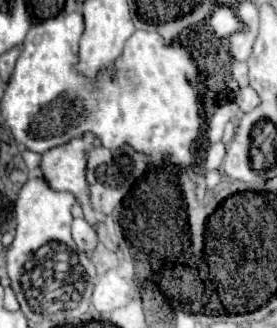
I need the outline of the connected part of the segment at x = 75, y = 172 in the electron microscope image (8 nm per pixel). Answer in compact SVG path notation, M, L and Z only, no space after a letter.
M91 134L73 140L67 146L53 148L43 154L41 172L51 180L55 190L67 190L77 196L89 224L97 224L95 210L89 206L87 180L85 180L85 150L93 142Z

